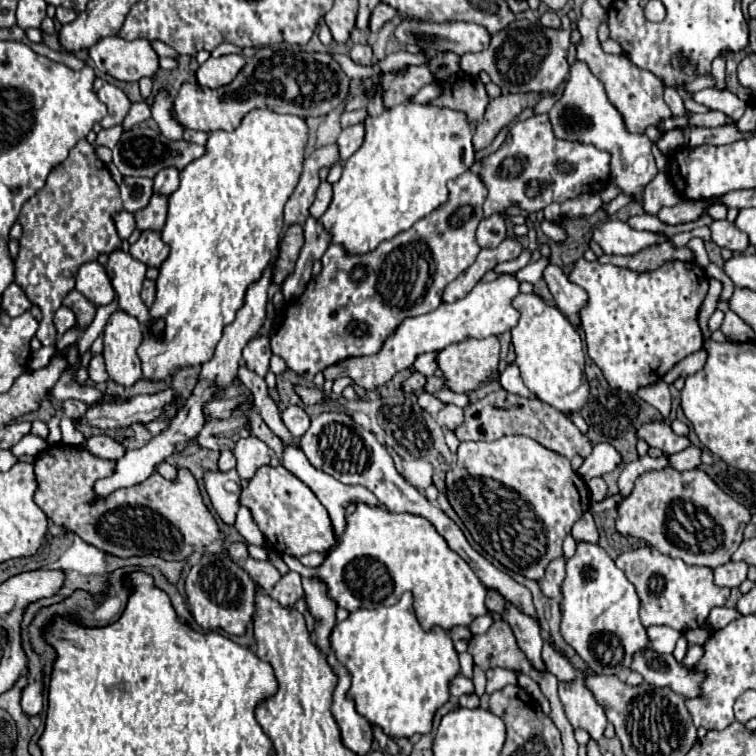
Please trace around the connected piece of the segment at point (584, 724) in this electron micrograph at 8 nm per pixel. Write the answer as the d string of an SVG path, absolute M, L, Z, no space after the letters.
M581 678L573 680L573 684L559 684L559 698L573 728L587 730L595 740L603 736L607 726L605 712Z

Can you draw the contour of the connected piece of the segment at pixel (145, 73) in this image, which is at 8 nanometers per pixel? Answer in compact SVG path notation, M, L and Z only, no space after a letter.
M109 36L99 40L89 56L95 68L123 82L139 82L141 78L153 78L159 70L159 56L145 38L123 40Z

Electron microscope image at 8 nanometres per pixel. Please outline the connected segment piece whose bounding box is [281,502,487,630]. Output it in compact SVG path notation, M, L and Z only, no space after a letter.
M357 502L355 512L347 516L347 528L341 536L341 544L325 558L325 562L319 568L307 568L295 556L289 554L283 554L281 558L289 566L289 570L301 576L321 576L321 580L329 586L329 596L333 596L333 600L337 600L337 604L349 612L355 612L359 608L391 606L401 598L403 592L409 590L415 596L413 608L417 620L425 630L433 626L441 626L445 630L451 630L453 626L469 626L477 616L487 614L485 608L487 588L481 584L481 580L477 580L469 564L447 546L445 538L437 534L435 526L429 520L415 514L405 512L397 514L381 506Z

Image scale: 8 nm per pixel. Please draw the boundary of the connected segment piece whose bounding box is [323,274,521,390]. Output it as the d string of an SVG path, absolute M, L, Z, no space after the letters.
M501 274L493 282L479 282L465 298L449 304L443 302L439 308L415 316L415 318L405 318L401 322L401 328L381 348L381 352L373 356L361 356L361 358L347 358L343 362L337 362L323 370L327 380L337 380L341 376L353 378L353 382L365 390L373 390L385 382L389 382L397 372L407 370L419 354L425 352L439 352L447 348L449 344L463 342L469 338L487 338L491 334L503 334L509 332L517 320L519 320L519 310L513 308L513 298L519 294L519 280L515 274Z

